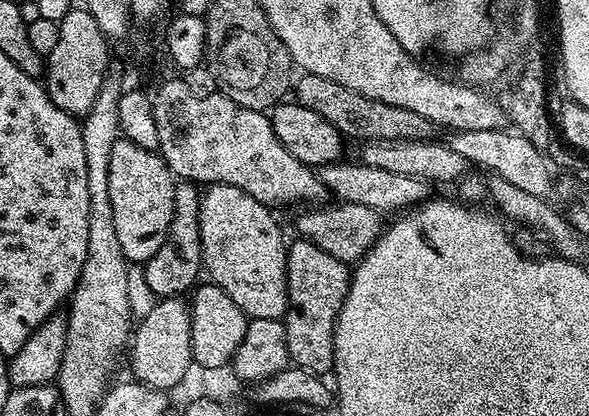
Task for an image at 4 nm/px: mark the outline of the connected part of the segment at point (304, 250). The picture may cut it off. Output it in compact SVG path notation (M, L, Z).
M303 239L287 246L288 251L288 310L282 318L286 331L288 360L297 369L328 375L333 372L334 331L348 294L350 269L334 255L326 255L322 247Z

